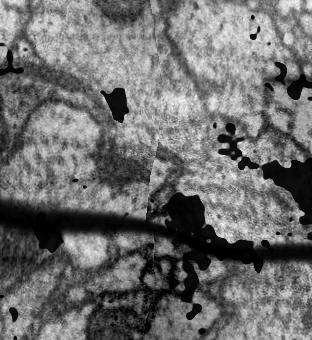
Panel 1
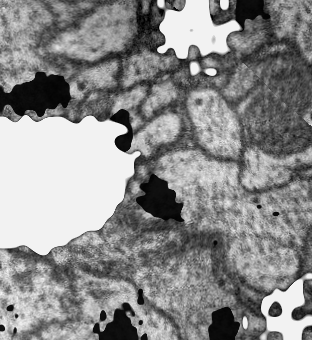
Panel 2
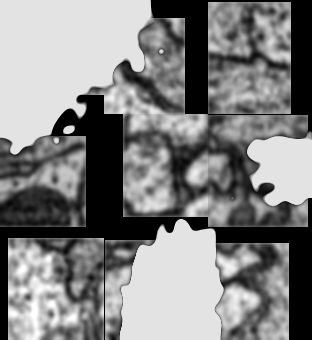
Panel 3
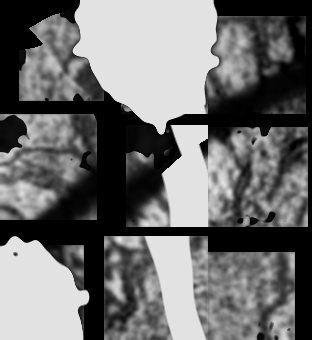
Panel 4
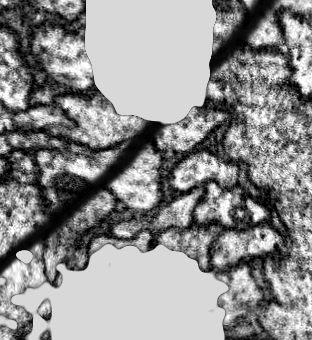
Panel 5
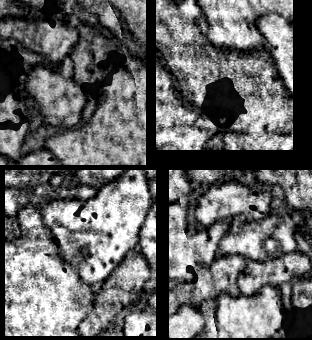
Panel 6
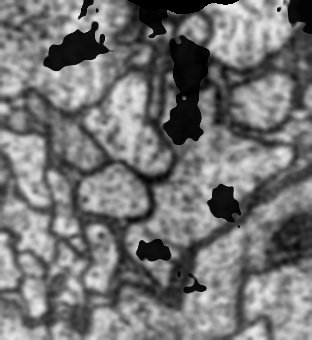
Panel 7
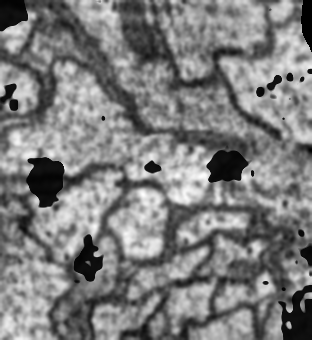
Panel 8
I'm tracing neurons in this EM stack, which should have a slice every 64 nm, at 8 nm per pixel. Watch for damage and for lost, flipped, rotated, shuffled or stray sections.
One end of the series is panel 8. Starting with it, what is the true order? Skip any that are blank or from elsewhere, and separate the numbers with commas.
8, 7, 6, 5, 4, 3, 2, 1

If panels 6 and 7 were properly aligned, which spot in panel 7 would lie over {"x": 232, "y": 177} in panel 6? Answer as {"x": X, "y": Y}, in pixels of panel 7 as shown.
{"x": 126, "y": 253}

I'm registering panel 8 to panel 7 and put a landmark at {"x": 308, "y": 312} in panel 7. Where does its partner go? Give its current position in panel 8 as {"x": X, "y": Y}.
{"x": 209, "y": 18}

